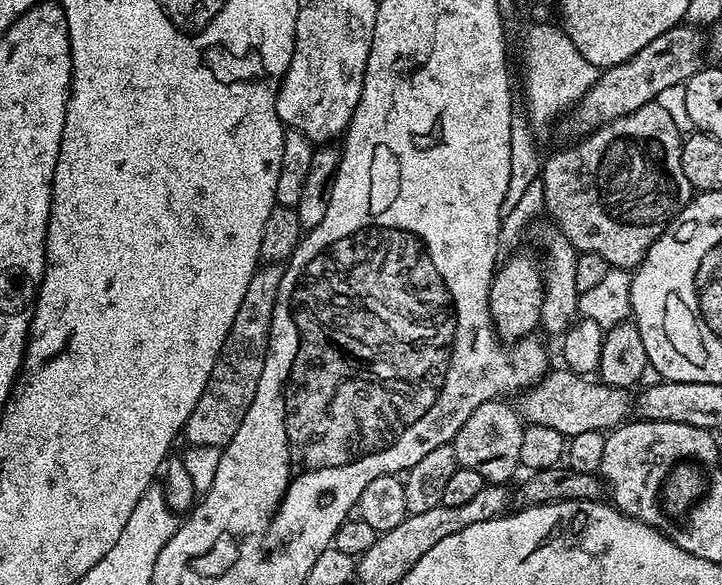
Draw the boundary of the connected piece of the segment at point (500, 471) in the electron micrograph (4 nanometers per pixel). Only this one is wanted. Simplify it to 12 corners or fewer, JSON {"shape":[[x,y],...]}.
{"shape":[[487,400],[452,441],[456,463],[488,484],[518,472],[526,427]]}

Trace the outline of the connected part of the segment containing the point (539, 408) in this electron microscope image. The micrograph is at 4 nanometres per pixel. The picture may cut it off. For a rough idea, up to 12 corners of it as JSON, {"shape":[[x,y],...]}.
{"shape":[[564,366],[523,393],[528,424],[565,438],[633,415],[629,389]]}

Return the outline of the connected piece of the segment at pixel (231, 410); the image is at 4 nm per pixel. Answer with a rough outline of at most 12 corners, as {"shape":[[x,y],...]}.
{"shape":[[283,263],[257,267],[184,423],[191,447],[238,434],[268,357]]}

